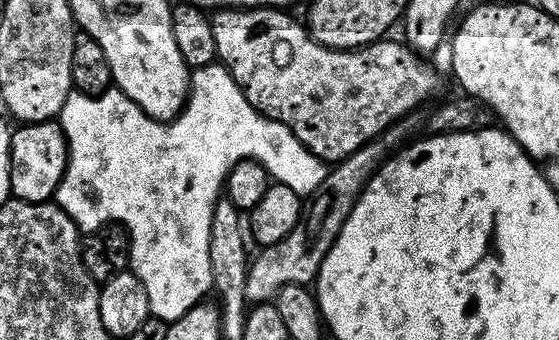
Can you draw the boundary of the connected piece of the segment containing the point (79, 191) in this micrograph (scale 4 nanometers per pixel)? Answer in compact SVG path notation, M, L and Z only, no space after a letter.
M220 62L208 64L206 68L196 69L191 76L192 95L186 99L179 115L168 122L148 119L144 110L119 90L101 90L96 95L73 90L66 96L65 104L61 108L59 123L61 129L65 132L65 140L69 143L69 165L65 168L61 183L57 187L55 202L68 216L74 217L78 221L94 220L92 223L97 226L116 222L128 232L129 268L133 275L139 278L139 282L143 282L143 290L147 290L149 311L161 322L172 322L183 318L183 314L187 314L187 310L191 310L196 304L202 303L208 297L205 295L210 295L213 288L211 258L208 256L208 240L211 234L213 208L216 206L219 193L222 191L229 171L226 170L225 160L221 160L221 156L213 156L213 152L217 152L217 148L213 148L213 140L221 140L221 136L225 136L225 128L221 128L221 124L213 124L213 120L221 120L221 116L217 116L217 112L213 112L213 108L225 108L225 100L209 100L209 96L205 96L205 88L234 88L238 84L235 81L229 84L232 77L228 68Z

